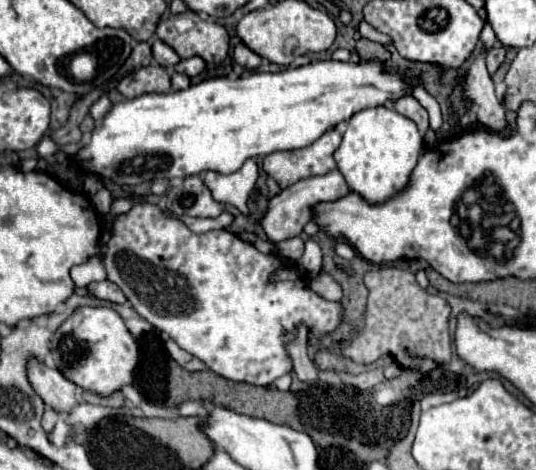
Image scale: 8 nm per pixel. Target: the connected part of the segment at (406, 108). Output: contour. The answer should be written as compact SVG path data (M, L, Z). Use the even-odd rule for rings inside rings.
M404 96L404 98L400 98L400 100L394 104L394 108L396 108L402 116L410 118L410 120L418 126L418 132L420 132L420 134L426 134L426 130L428 130L428 112L420 106L420 102L418 102L416 98Z

